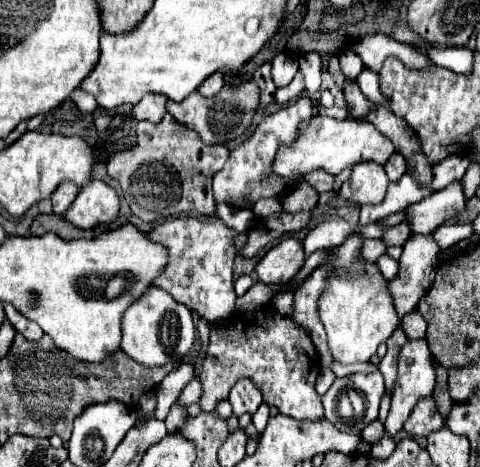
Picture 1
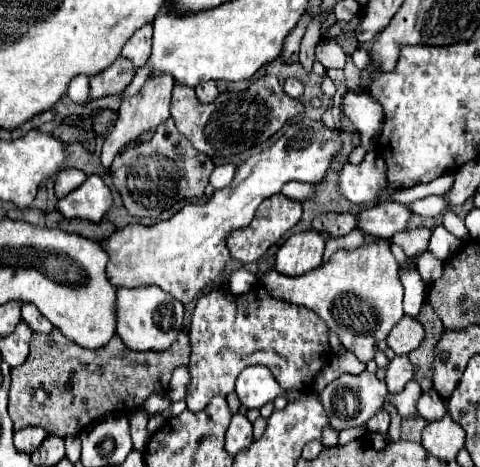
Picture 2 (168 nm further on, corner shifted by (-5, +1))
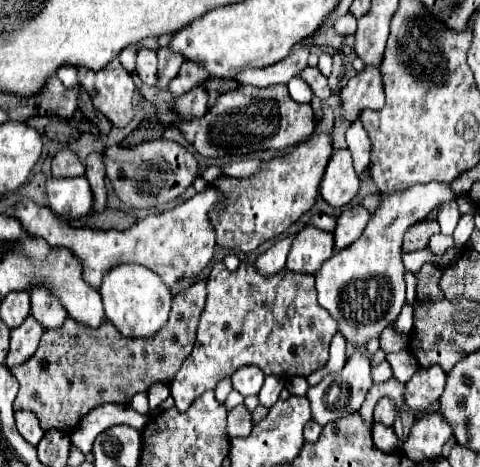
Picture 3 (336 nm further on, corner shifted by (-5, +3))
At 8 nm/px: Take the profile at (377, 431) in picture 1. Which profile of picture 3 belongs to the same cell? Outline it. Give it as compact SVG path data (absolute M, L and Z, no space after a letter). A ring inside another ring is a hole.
M382 398L376 408L374 408L374 422L382 422L386 426L392 426L394 424L394 418L396 418L396 404L394 400L390 398Z

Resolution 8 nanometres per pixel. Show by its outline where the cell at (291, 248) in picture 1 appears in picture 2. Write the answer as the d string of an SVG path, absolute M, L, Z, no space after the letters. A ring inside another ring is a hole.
M314 232L292 234L276 252L274 268L284 276L300 276L320 266L324 252L324 238Z

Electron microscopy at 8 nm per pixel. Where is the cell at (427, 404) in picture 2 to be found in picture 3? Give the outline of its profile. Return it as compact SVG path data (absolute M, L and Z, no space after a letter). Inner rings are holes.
M438 364L428 368L418 368L416 374L404 384L404 402L410 408L426 410L444 392L446 374Z

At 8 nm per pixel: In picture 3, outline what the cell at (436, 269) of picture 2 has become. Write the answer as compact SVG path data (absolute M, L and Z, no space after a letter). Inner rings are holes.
M434 234L432 236L432 240L430 240L430 244L428 244L428 248L432 248L432 252L434 254L444 254L448 248L452 248L454 246L454 238L452 236L444 236L444 234Z

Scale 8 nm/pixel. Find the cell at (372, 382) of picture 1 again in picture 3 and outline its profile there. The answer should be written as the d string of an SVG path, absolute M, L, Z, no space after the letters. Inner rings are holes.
M354 348L354 352L348 356L346 364L342 370L326 374L316 386L308 388L306 398L310 400L310 408L312 408L312 418L318 424L328 424L338 420L340 416L348 416L354 410L360 410L368 388L372 386L372 376L370 376L370 356L364 348Z

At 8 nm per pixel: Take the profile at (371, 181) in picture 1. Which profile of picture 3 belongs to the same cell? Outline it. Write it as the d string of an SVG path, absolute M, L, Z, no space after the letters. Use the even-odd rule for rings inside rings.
M336 150L320 182L320 196L334 208L346 206L358 194L360 180L352 166L350 150Z

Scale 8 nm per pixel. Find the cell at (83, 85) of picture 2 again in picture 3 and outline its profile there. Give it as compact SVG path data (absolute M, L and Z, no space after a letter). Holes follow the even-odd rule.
M62 66L56 74L58 74L58 78L62 80L62 84L64 84L66 88L74 88L76 82L78 82L78 80L76 80L76 70L74 70L72 66Z

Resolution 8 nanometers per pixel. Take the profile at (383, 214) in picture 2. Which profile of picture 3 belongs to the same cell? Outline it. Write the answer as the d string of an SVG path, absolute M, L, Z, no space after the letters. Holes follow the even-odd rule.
M352 206L346 208L338 220L336 220L336 230L334 230L334 240L336 240L336 252L348 248L366 228L368 224L368 210L362 206Z

